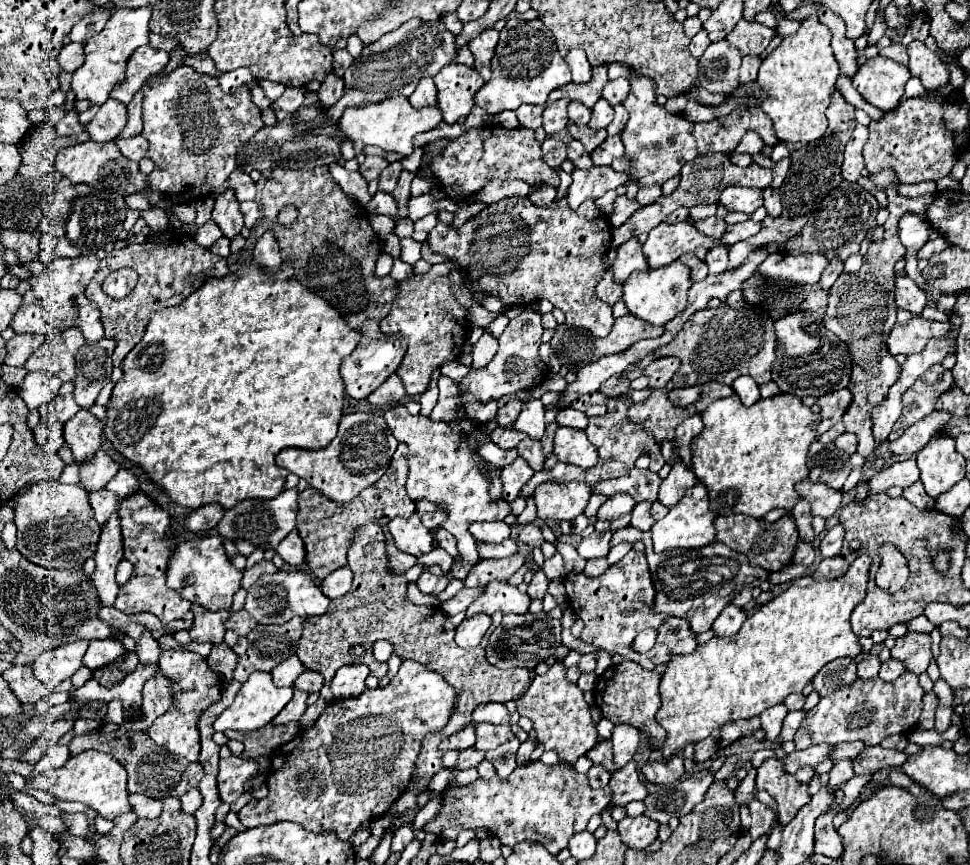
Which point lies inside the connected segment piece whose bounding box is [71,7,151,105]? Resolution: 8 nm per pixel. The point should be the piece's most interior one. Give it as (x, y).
(106, 55)

